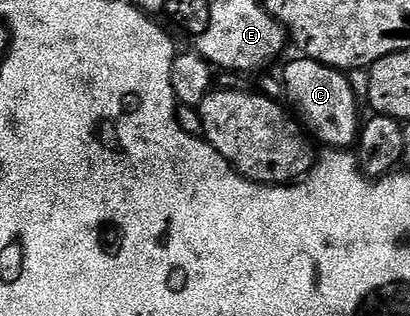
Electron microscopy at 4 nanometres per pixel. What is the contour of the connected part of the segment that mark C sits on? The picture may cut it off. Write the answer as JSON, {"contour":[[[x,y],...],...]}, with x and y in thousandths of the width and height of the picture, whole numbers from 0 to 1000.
{"contour":[[[724,180],[705,196],[685,253],[693,310],[722,373],[737,389],[746,418],[771,446],[793,456],[795,468],[854,468],[866,449],[880,399],[871,358],[871,307],[849,241],[824,218],[798,212],[773,190]]]}

